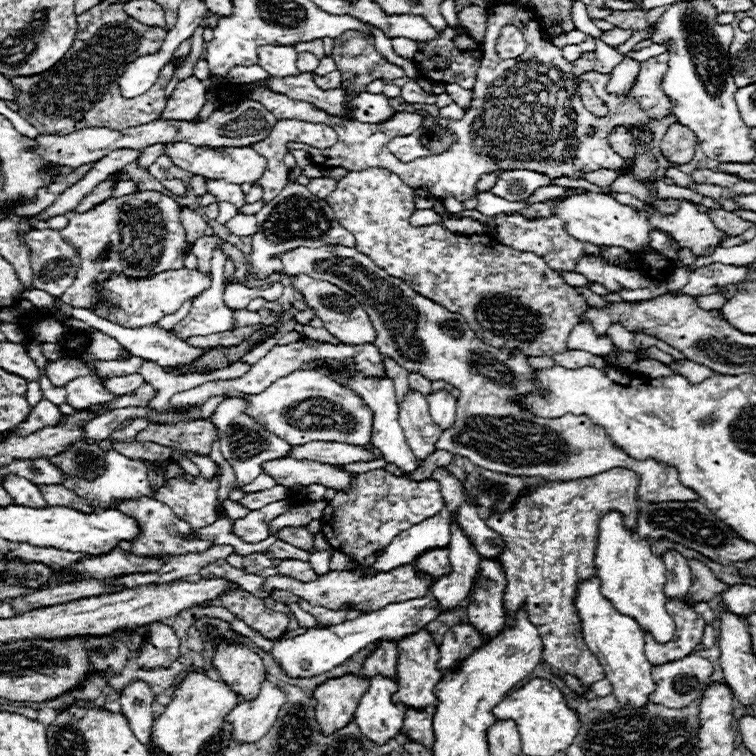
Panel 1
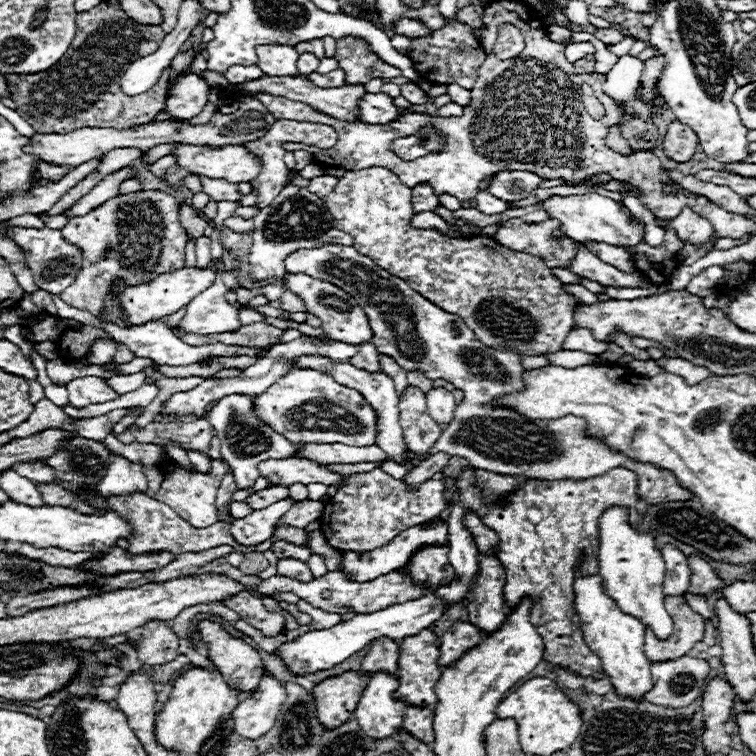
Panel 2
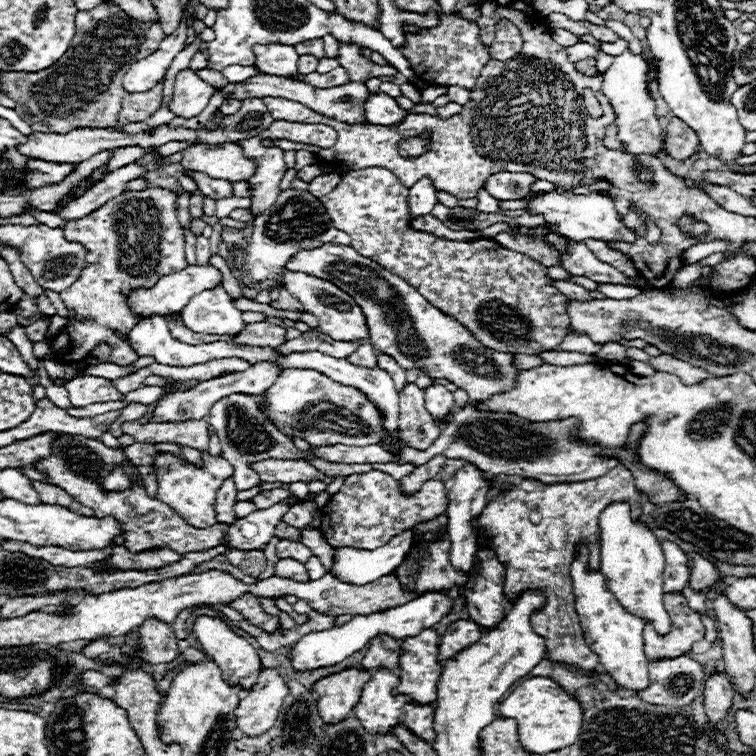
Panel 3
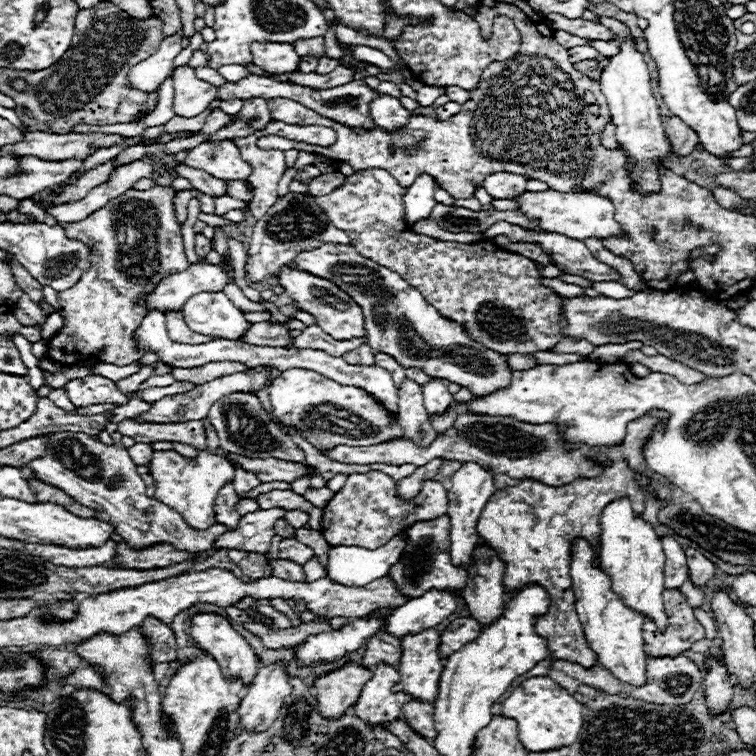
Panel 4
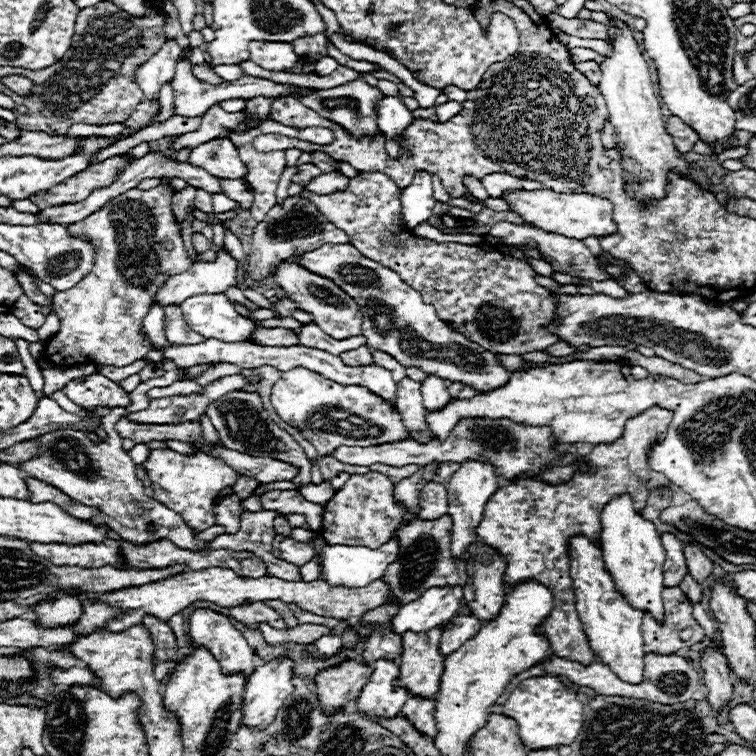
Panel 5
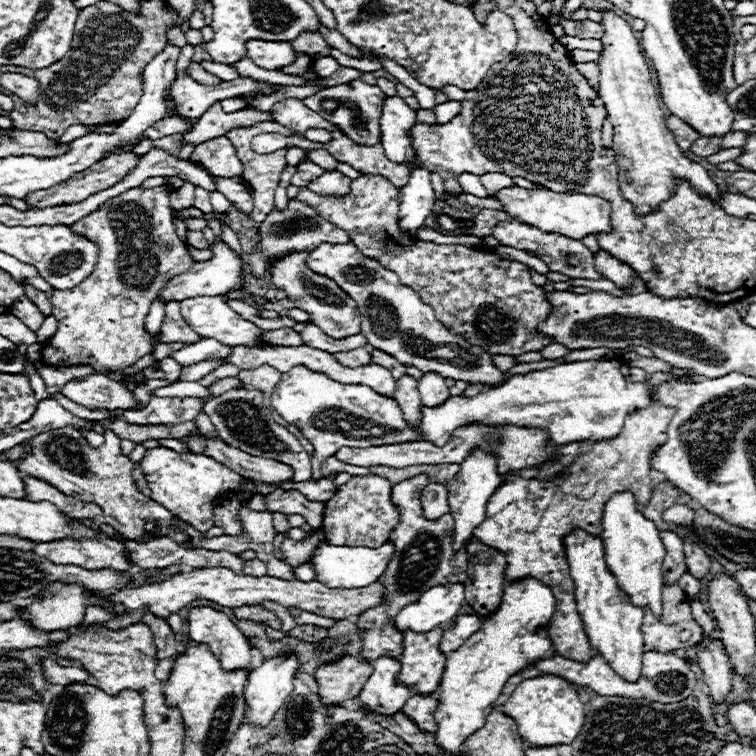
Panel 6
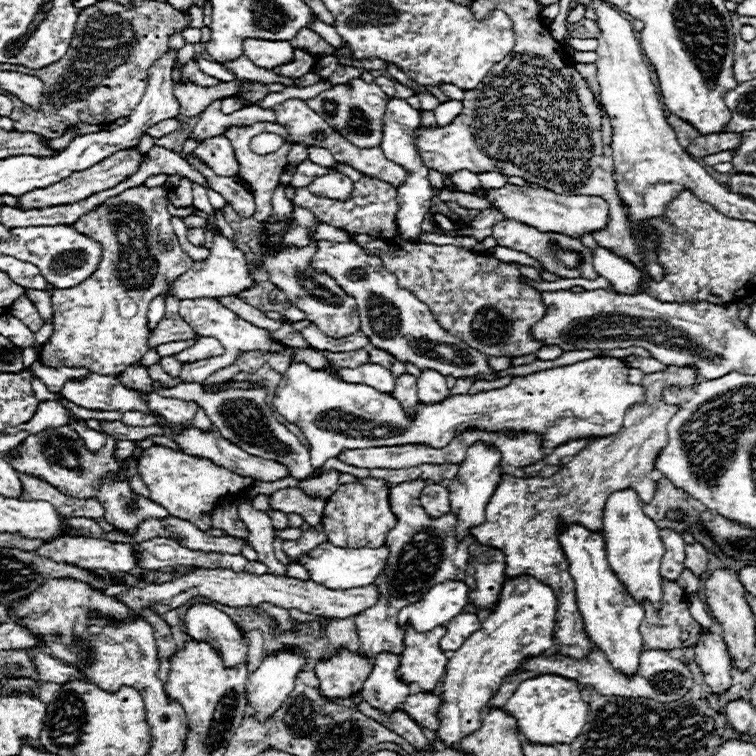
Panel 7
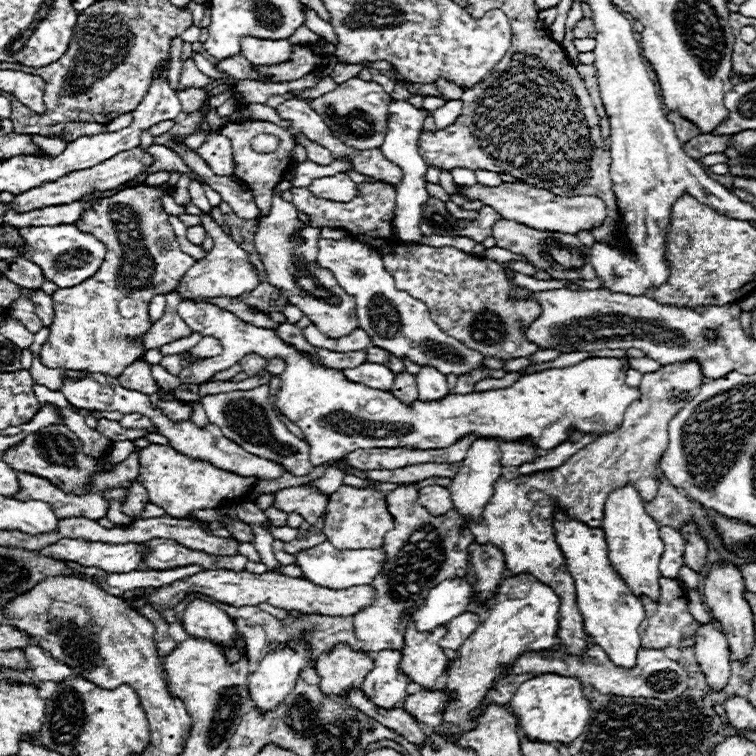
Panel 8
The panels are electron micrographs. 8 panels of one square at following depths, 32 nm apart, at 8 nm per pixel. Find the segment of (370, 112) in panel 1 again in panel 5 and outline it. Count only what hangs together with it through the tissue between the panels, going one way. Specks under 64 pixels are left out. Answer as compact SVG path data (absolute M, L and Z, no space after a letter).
M384 96L376 102L376 122L388 138L402 134L402 130L412 122L412 118L412 112L400 102L398 96Z

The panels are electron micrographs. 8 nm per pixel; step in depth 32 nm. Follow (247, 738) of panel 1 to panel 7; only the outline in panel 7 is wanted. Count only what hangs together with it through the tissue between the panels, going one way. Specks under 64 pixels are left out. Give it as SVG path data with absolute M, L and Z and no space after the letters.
M278 652L274 656L266 656L248 676L246 698L254 708L252 716L258 722L268 722L278 706L290 696L296 674L302 670L302 666L304 660L298 652Z

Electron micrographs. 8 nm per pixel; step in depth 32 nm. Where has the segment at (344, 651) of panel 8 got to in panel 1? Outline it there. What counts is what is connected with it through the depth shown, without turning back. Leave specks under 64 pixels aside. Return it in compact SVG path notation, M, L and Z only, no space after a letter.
M352 674L326 680L314 690L316 720L322 734L330 736L352 722L360 698L368 690L368 680Z

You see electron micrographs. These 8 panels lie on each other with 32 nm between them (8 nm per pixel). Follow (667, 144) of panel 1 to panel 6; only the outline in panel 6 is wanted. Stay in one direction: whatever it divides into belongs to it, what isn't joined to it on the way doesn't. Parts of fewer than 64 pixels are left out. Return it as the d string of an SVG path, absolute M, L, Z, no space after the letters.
M670 116L670 118L666 120L666 126L670 128L670 132L672 132L674 138L676 138L676 144L678 144L684 152L688 152L690 146L700 138L700 134L698 134L692 126L688 126L686 122L682 122L678 116Z

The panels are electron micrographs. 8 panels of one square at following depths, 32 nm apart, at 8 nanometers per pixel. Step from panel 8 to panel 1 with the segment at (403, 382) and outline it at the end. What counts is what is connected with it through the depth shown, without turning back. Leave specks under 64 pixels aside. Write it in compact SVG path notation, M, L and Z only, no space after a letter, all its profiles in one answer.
M410 390L400 406L400 426L412 454L418 462L424 462L434 452L436 442L442 436L442 428L430 418L426 396Z

